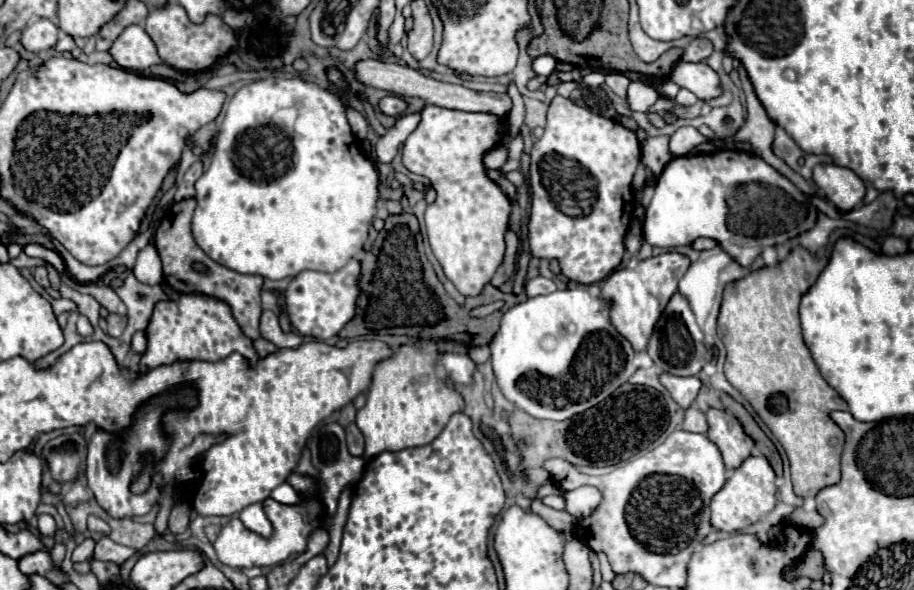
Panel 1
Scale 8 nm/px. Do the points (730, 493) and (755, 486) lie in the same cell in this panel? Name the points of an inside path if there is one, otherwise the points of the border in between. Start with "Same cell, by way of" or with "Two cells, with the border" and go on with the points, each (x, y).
Same cell, by way of (743, 487)

